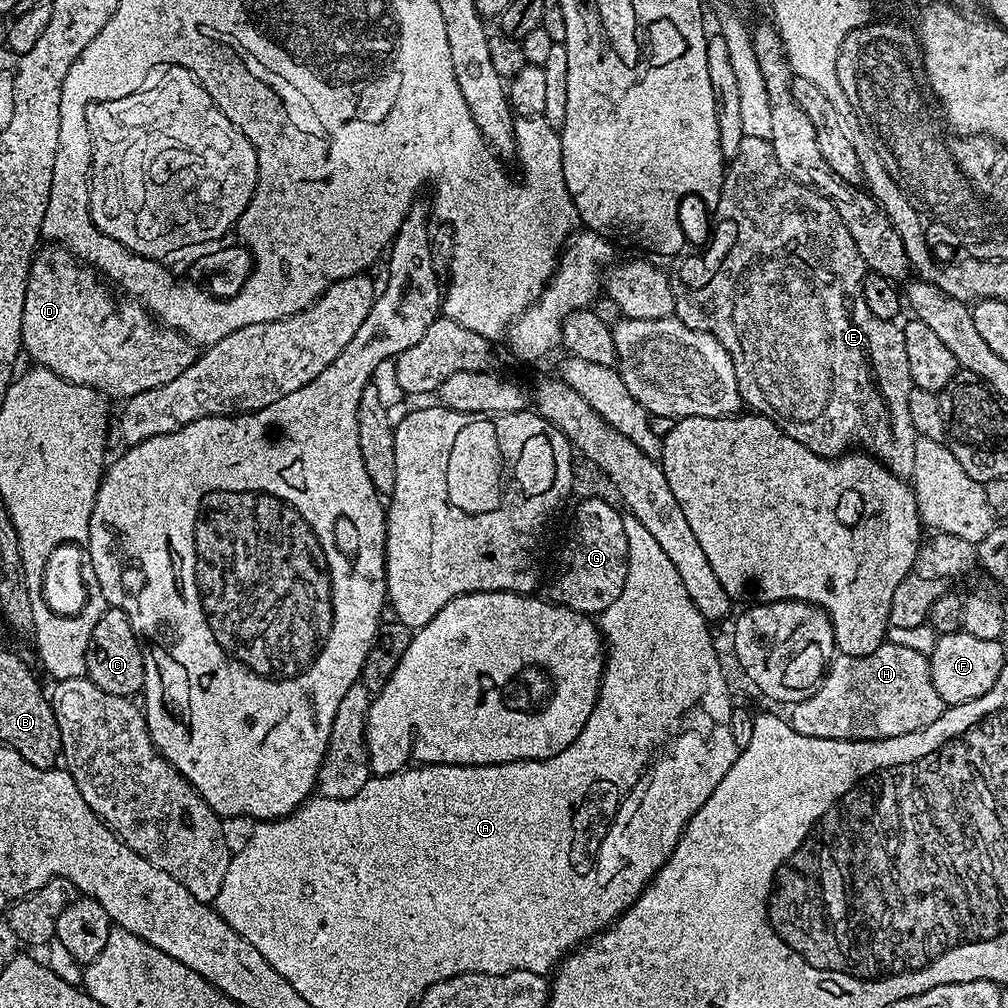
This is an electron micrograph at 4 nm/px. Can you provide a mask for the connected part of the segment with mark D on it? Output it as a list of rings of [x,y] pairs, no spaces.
[[[60,252],[41,256],[32,274],[32,284],[26,282],[26,306],[22,310],[20,342],[33,365],[49,368],[63,380],[71,384],[84,384],[108,398],[127,398],[142,394],[142,390],[174,382],[174,378],[178,378],[186,366],[194,363],[198,355],[197,345],[187,336],[157,323],[143,303],[129,302],[120,314],[114,314],[112,301],[108,300],[108,294],[96,284],[92,275],[77,268],[68,260],[68,256]]]

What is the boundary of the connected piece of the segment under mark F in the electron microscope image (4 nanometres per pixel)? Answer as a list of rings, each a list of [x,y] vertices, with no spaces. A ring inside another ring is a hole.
[[[963,630],[937,639],[930,655],[932,682],[945,705],[965,704],[974,698],[982,698],[982,694],[986,694],[986,690],[998,682],[998,674],[1006,666],[1001,644],[999,639],[976,638]]]

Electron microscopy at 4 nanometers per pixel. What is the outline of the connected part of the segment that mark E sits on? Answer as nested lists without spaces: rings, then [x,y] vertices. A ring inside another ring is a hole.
[[[744,135],[742,143],[738,145],[738,154],[734,154],[734,158],[727,161],[718,206],[711,216],[712,237],[709,238],[704,253],[701,256],[685,255],[680,258],[685,260],[677,259],[677,264],[668,272],[668,281],[676,303],[676,318],[686,322],[694,330],[710,333],[714,338],[718,338],[718,342],[722,342],[722,346],[726,346],[734,362],[743,403],[750,404],[753,413],[772,420],[783,432],[790,434],[794,442],[802,442],[806,450],[814,450],[814,454],[825,458],[842,456],[852,449],[863,450],[867,455],[885,464],[895,476],[911,477],[918,434],[914,430],[914,422],[910,422],[910,390],[914,385],[910,378],[910,365],[906,359],[904,329],[899,323],[874,318],[874,314],[870,314],[870,306],[866,306],[864,297],[864,259],[862,254],[858,254],[858,246],[854,246],[854,238],[850,238],[850,230],[846,230],[846,222],[842,222],[836,205],[820,192],[815,192],[813,188],[790,178],[790,174],[786,174],[786,170],[778,166],[778,158],[774,158],[771,140]]]

